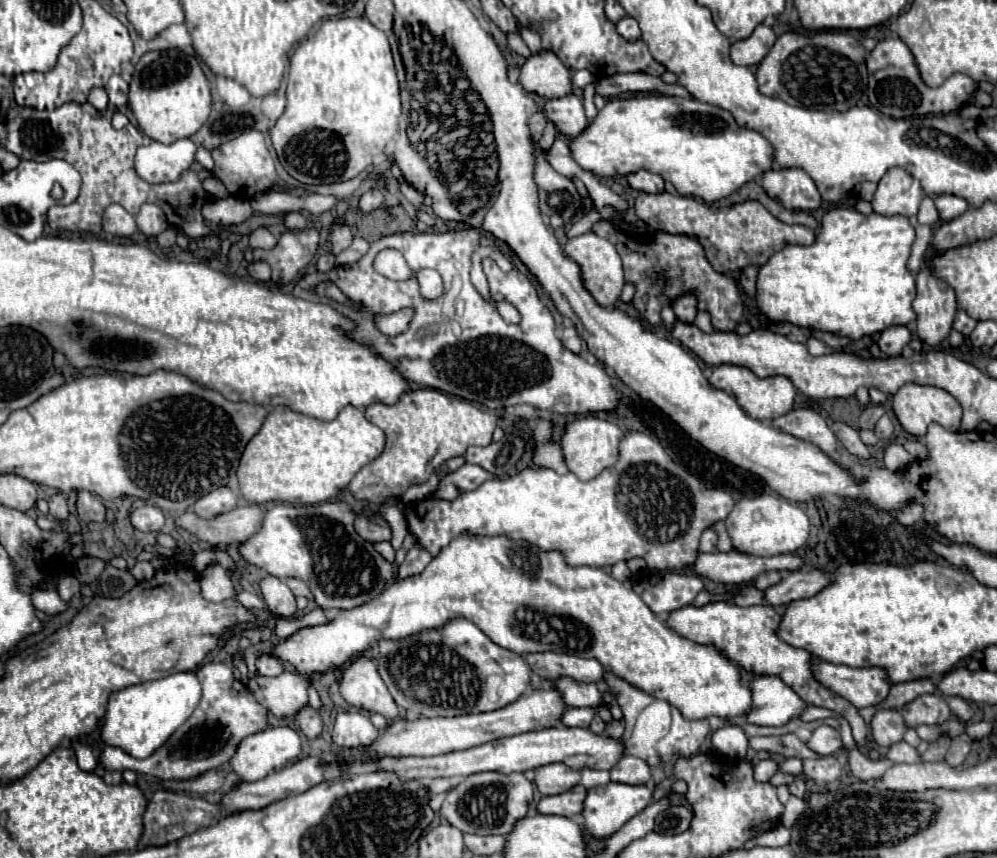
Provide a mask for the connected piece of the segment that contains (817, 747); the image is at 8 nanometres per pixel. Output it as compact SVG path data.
M820 725L818 729L814 729L814 733L806 745L818 755L832 755L838 749L842 749L842 739L836 729L832 729L828 725Z

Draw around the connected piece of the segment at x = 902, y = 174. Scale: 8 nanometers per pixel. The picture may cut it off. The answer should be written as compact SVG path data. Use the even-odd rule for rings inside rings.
M892 167L880 181L872 197L872 209L884 217L904 215L912 217L918 213L924 191L920 181L914 179L908 171Z

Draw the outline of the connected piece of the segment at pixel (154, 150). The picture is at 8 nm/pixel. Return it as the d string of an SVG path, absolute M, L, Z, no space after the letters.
M178 139L172 145L152 141L136 151L134 169L148 183L176 181L194 163L194 153L196 145L190 139Z

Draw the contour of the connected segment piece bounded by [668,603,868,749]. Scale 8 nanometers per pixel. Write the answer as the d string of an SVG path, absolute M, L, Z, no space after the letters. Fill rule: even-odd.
M708 603L704 607L682 607L678 611L672 611L668 617L668 625L682 637L694 641L694 643L704 643L712 645L718 651L724 651L728 659L738 663L744 671L756 673L756 675L776 675L792 687L800 699L804 699L808 705L816 707L826 707L830 711L836 711L844 719L848 719L852 727L852 735L858 747L866 749L866 723L860 719L858 709L846 701L844 697L836 695L834 691L828 691L814 675L812 675L812 655L804 649L796 649L788 643L784 643L778 635L780 629L780 619L782 615L772 607L772 605L754 605L754 607L738 607L734 603Z

